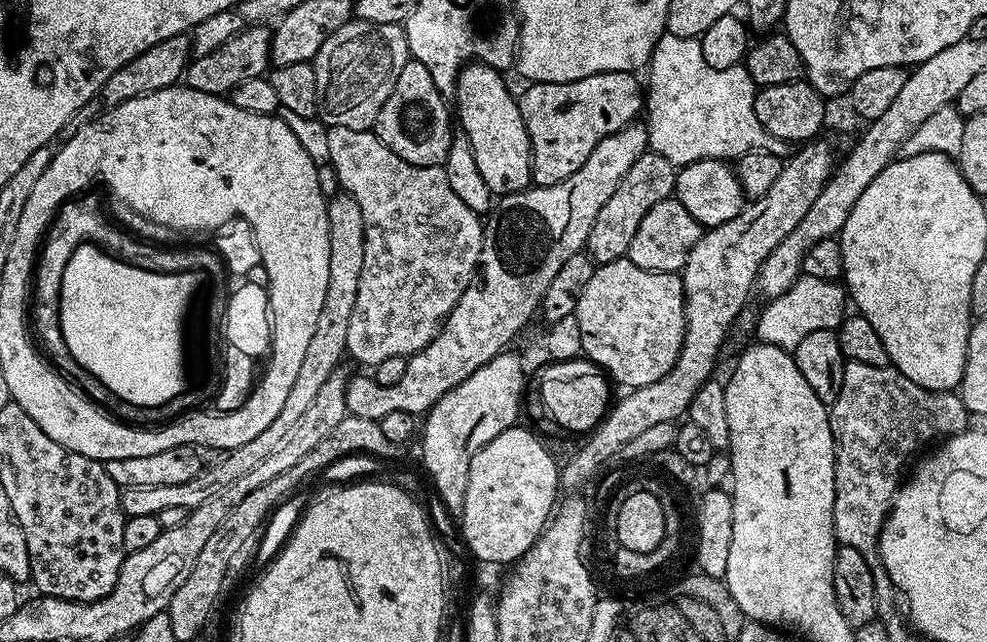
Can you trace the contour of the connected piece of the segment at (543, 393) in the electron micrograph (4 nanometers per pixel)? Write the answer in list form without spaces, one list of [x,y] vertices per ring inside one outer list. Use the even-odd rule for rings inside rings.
[[[587,358],[562,360],[549,363],[547,366],[549,368],[541,374],[540,385],[538,385],[542,402],[546,402],[546,410],[558,421],[565,433],[591,433],[592,429],[604,419],[610,408],[609,381],[605,373]]]

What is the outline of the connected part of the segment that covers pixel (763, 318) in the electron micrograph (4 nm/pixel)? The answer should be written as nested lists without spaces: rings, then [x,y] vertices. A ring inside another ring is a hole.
[[[801,275],[794,286],[786,290],[786,294],[767,301],[760,308],[756,332],[759,343],[794,350],[798,342],[802,342],[806,334],[814,334],[814,330],[839,329],[846,315],[844,300],[846,304],[846,288],[843,283]]]

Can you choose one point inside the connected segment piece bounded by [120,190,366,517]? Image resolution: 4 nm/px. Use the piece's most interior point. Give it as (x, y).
(327, 346)

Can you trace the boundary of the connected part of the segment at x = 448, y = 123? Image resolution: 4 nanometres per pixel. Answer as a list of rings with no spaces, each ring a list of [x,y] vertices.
[[[410,58],[402,66],[402,74],[398,74],[398,82],[394,82],[394,90],[390,90],[390,98],[386,98],[378,114],[374,131],[387,148],[406,162],[427,168],[443,165],[452,145],[454,116],[449,101],[434,86],[434,78],[430,78],[430,70],[422,62]]]

